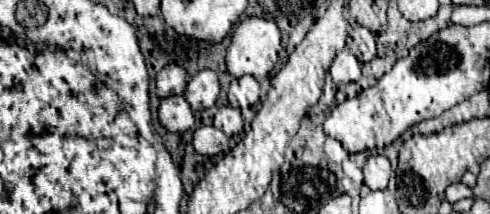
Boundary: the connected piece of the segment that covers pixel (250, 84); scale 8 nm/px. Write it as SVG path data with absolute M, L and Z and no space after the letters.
M243 76L239 80L233 80L230 84L228 101L231 106L241 110L245 132L250 130L251 122L256 114L250 106L259 102L260 93L260 85L253 76Z

